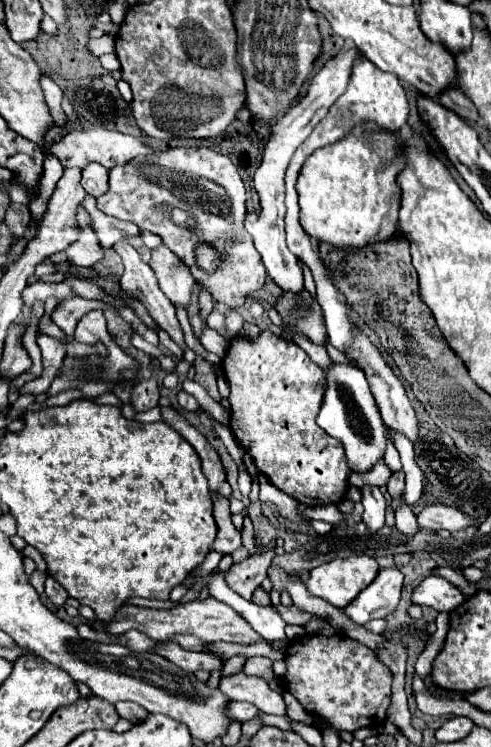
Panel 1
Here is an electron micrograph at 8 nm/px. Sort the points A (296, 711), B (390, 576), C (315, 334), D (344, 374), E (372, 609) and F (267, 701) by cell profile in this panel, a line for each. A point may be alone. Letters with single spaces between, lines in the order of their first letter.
A
B E
C
D
F

